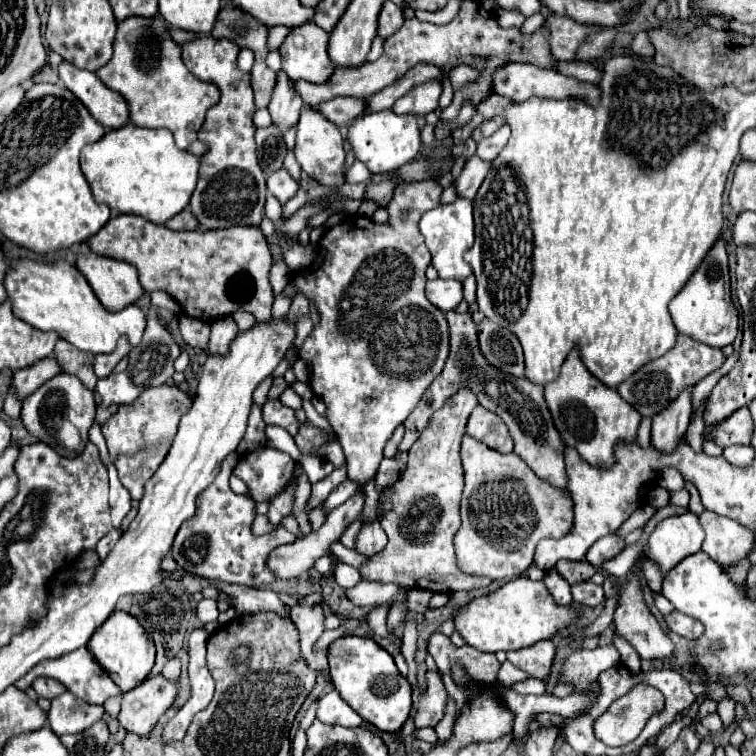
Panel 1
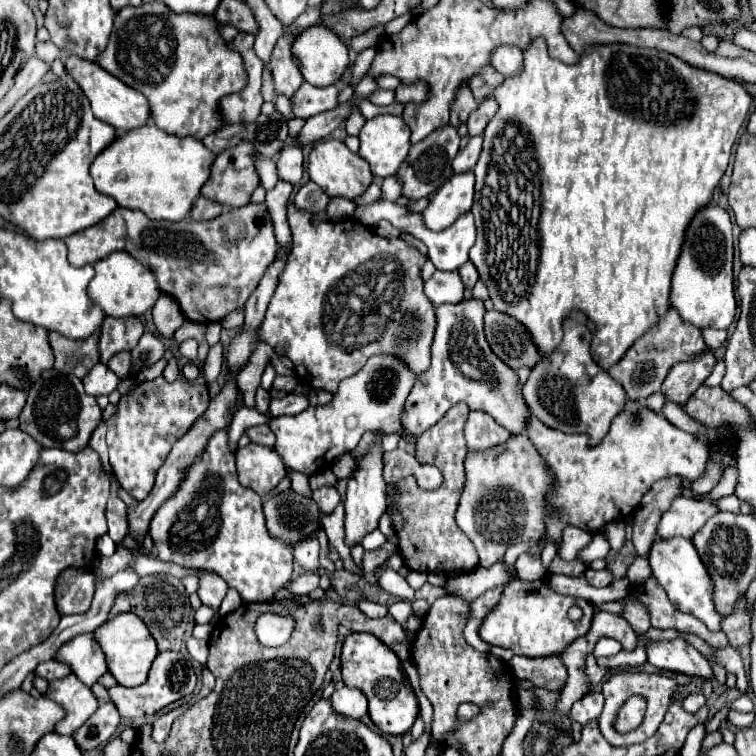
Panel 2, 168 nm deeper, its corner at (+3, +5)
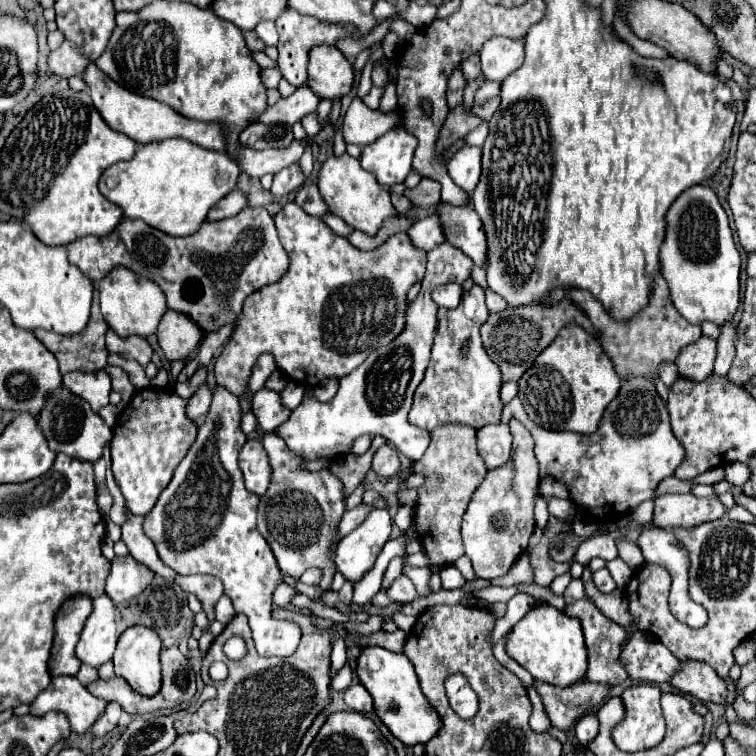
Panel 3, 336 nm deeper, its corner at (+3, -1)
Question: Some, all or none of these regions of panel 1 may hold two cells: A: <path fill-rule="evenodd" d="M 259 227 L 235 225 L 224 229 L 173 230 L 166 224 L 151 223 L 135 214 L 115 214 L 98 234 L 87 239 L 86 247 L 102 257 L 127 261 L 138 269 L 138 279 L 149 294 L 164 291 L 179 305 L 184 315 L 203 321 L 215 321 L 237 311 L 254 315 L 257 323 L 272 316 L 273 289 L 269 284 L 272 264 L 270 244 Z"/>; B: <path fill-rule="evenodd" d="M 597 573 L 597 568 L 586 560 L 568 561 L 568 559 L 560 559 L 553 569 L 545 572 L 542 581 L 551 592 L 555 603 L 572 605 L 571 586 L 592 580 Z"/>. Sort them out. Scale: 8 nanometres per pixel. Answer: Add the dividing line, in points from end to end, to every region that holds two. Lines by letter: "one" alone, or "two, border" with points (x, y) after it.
A: one
B: two, border (553, 568), (563, 577), (572, 585)

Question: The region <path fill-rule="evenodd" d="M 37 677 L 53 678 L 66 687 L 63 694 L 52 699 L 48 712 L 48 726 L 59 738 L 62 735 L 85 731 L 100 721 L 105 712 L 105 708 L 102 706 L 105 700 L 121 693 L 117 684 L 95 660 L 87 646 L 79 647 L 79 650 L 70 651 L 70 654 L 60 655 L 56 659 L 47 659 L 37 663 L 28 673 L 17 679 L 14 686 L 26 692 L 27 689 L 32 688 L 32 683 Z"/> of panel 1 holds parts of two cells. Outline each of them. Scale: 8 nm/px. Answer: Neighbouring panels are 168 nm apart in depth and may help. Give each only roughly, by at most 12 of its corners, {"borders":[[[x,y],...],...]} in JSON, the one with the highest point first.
{"borders":[[[87,646],[37,663],[14,686],[60,681],[75,698],[102,706],[121,693]],[[69,690],[52,699],[48,726],[55,735],[79,733],[105,708]]]}

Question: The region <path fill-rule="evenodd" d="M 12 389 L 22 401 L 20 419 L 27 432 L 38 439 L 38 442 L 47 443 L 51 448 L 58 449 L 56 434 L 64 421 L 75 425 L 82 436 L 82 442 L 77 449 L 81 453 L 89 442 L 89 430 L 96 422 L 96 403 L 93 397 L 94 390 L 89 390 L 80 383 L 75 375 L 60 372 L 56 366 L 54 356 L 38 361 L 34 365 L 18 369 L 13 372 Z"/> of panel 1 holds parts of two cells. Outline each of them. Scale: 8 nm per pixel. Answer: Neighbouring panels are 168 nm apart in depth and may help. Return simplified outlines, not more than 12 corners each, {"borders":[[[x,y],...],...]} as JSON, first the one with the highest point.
{"borders":[[[54,356],[13,372],[23,401],[57,373]],[[57,373],[22,401],[27,432],[58,449],[64,421],[82,436],[96,422],[94,390]]]}

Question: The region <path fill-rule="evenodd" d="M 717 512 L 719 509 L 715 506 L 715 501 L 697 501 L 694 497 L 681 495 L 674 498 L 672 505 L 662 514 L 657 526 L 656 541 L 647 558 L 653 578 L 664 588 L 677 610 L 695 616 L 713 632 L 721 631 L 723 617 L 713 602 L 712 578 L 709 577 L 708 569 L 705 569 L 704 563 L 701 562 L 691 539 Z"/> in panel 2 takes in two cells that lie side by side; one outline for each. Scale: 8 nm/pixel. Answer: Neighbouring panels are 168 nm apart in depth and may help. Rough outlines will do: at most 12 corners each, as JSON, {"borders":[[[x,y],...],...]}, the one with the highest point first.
{"borders":[[[680,495],[657,537],[692,539],[717,512],[715,501]],[[656,537],[647,559],[677,610],[723,617],[691,539]]]}

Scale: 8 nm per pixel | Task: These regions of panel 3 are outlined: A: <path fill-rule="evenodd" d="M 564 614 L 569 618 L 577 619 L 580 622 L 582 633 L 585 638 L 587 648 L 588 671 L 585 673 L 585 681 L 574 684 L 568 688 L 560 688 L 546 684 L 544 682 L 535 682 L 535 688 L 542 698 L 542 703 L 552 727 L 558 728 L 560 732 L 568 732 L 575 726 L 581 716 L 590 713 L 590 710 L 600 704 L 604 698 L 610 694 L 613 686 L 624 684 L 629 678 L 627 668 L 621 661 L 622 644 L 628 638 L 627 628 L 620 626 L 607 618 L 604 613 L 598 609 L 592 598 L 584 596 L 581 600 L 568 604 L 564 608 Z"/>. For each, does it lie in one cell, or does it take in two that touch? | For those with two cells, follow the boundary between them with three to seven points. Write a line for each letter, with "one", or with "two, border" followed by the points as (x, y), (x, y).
A: two, border (585, 681), (604, 682), (611, 687)

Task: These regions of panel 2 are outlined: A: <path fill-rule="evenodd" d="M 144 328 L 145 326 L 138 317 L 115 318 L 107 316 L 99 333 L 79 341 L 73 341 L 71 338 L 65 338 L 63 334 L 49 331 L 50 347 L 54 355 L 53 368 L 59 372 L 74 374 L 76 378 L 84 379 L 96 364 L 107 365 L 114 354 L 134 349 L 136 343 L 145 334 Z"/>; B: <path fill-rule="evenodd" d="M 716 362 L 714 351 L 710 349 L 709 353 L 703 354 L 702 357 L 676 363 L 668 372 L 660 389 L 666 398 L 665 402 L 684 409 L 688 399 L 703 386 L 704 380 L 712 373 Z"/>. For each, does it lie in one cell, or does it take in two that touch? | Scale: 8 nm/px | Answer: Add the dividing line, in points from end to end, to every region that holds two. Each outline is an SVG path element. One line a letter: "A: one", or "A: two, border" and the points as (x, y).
A: two, border (100, 332), (97, 343), (99, 363)
B: one

